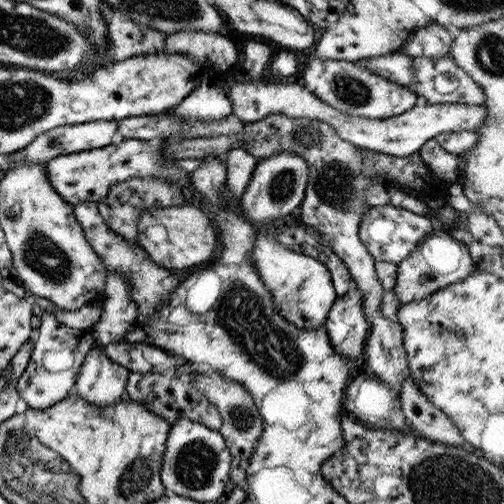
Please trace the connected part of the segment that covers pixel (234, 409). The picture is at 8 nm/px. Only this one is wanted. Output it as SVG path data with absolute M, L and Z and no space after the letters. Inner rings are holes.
M199 367L197 372L191 373L191 384L197 393L203 393L207 402L215 407L221 419L221 428L218 432L223 437L225 446L230 454L229 488L243 484L254 446L257 444L259 435L262 432L262 419L257 413L253 399L245 392L243 386L237 382L229 380L217 371L210 371L204 367Z

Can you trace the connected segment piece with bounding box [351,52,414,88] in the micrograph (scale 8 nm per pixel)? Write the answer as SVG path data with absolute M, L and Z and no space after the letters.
M403 52L384 54L377 58L364 58L351 63L407 88L414 83L412 57Z

